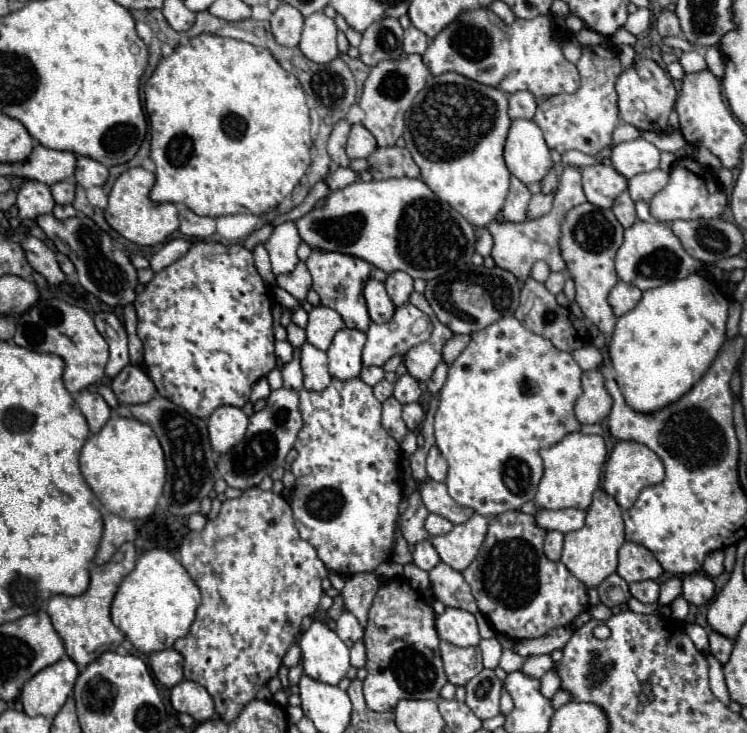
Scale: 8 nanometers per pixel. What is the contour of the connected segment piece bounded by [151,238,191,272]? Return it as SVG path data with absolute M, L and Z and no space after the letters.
M175 238L175 240L169 240L153 258L151 258L151 268L155 272L167 268L169 264L177 262L181 256L185 256L185 252L189 250L189 242L183 240L183 238Z

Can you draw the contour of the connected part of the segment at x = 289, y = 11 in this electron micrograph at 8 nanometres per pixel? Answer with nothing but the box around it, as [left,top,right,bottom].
[271,4,303,46]

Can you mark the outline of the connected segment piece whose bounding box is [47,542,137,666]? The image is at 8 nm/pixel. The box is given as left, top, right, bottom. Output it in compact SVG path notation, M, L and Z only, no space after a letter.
M133 542L123 544L115 556L103 564L103 566L95 566L91 570L91 584L87 588L85 594L81 596L53 596L47 604L47 614L53 620L53 626L57 630L57 634L63 638L65 648L67 648L67 656L77 664L77 666L87 666L93 660L97 660L101 656L101 652L109 652L115 650L121 642L123 642L123 632L111 622L111 602L113 596L121 584L121 580L135 568L135 558L137 558L137 550Z

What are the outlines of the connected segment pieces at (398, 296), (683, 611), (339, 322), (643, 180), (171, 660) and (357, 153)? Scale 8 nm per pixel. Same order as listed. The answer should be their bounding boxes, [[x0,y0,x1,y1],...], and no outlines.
[[385,272,413,306],[671,596,689,620],[305,306,345,350],[629,170,669,202],[149,648,183,688],[347,124,377,158]]

